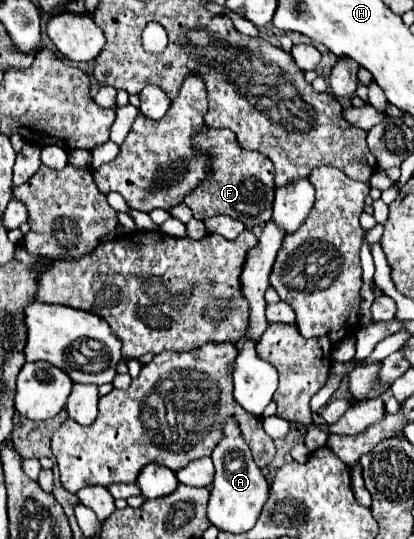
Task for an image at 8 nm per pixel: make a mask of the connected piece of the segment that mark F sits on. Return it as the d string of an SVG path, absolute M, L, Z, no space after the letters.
M205 128L195 142L213 156L213 164L211 178L207 178L197 190L193 190L193 194L189 194L189 198L185 198L185 204L193 210L193 216L199 220L207 220L225 214L241 220L247 228L267 224L271 220L271 206L275 194L273 162L257 150L241 148L237 136L227 128Z

